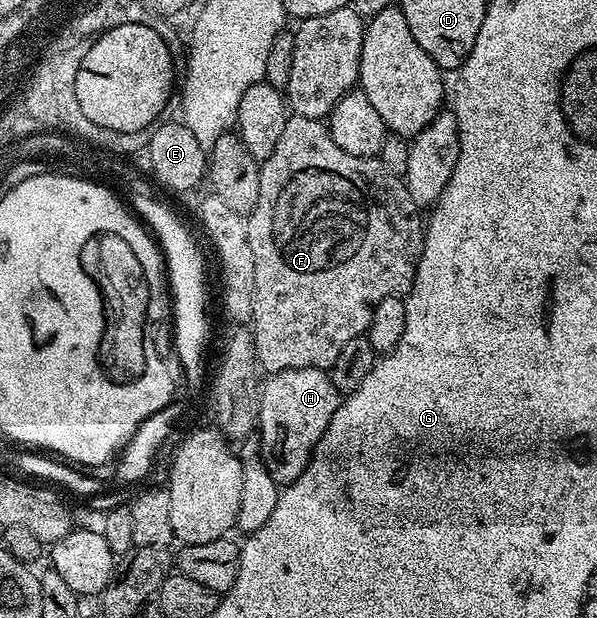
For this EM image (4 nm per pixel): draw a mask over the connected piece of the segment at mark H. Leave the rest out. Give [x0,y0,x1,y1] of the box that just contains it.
[275,367,339,487]

